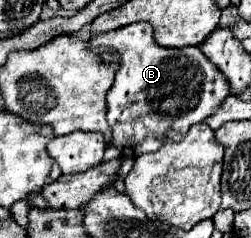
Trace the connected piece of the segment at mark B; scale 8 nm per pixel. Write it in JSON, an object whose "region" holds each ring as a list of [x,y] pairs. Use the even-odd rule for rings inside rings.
{"region":[[[131,23],[103,33],[93,37],[89,45],[101,49],[103,61],[119,61],[121,65],[107,93],[107,121],[113,129],[113,147],[117,147],[123,157],[155,153],[167,139],[181,141],[191,125],[203,123],[231,95],[229,81],[199,47],[161,47],[155,43],[149,23]],[[109,47],[117,53],[109,53]]]}

